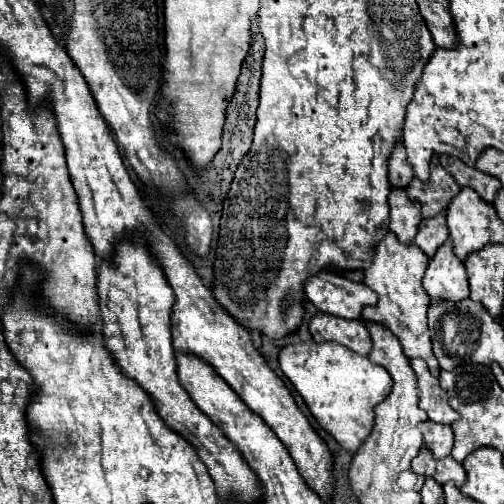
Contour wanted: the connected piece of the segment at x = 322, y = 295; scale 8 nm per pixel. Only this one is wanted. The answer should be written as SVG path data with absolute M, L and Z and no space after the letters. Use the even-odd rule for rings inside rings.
M322 270L314 276L310 276L304 284L304 294L306 294L306 300L312 302L320 312L340 316L340 318L360 318L360 312L366 304L376 304L376 292L370 290L366 284L352 282L344 276L338 276L328 270Z

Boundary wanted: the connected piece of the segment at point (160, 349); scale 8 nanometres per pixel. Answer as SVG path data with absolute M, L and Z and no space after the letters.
M134 240L128 244L118 244L114 258L100 264L98 296L104 344L112 352L114 362L128 378L134 378L154 398L156 410L166 426L194 444L198 456L216 482L216 490L222 502L226 502L226 496L230 494L240 496L244 502L258 498L260 484L256 474L248 468L240 452L222 434L222 430L218 430L218 426L212 424L208 416L196 408L188 392L178 382L176 356L170 334L170 308L174 304L174 292L170 284L166 284L162 268L154 262L142 242Z

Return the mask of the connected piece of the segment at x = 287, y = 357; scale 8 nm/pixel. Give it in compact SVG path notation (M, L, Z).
M314 340L284 346L278 362L282 372L304 398L316 422L330 432L342 448L356 452L372 432L374 406L380 404L392 390L392 378L386 368L340 344Z

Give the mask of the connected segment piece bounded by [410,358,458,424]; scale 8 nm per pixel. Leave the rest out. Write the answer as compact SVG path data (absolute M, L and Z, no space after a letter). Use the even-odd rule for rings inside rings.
M422 358L410 360L412 370L418 376L418 388L420 388L420 408L426 410L428 418L440 424L452 424L458 420L458 412L450 408L446 392L440 388L440 382L436 376L430 374L426 362Z

